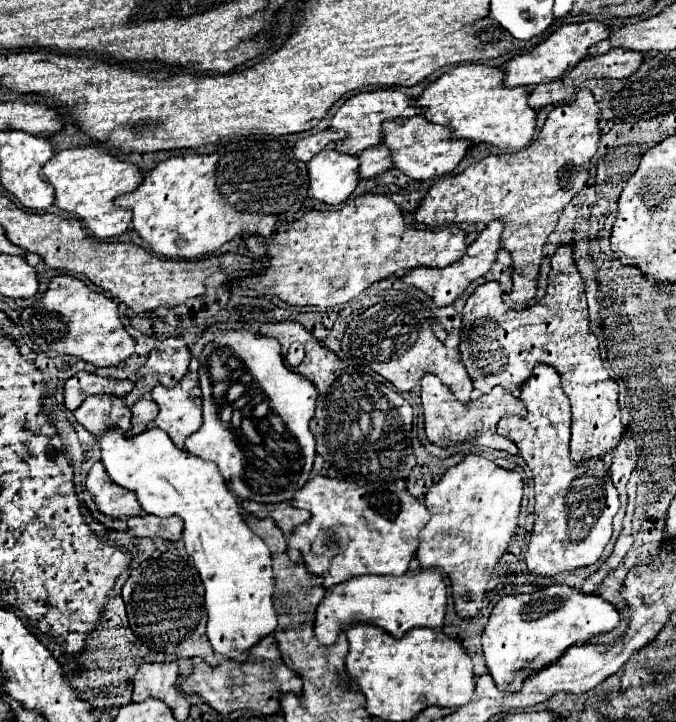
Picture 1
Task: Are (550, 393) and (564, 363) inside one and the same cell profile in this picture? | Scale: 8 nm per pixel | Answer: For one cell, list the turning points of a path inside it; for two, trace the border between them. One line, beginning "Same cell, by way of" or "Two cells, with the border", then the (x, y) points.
Two cells, with the border (525, 384), (531, 378), (534, 368), (540, 364), (548, 365), (551, 369), (557, 370), (558, 376), (560, 376), (561, 388), (569, 398), (571, 412)

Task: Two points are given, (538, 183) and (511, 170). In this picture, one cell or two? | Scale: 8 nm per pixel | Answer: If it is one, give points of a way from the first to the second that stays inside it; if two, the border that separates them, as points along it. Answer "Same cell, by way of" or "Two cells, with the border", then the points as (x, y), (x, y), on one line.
Same cell, by way of (529, 176), (514, 169)

